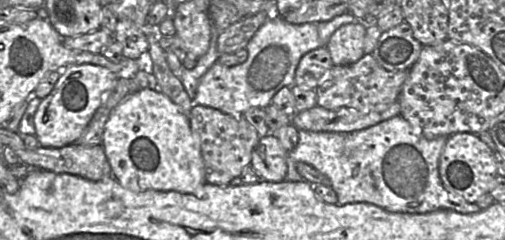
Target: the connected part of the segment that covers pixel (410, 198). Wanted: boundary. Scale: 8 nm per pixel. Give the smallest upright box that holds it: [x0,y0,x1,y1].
[285,116,478,214]

